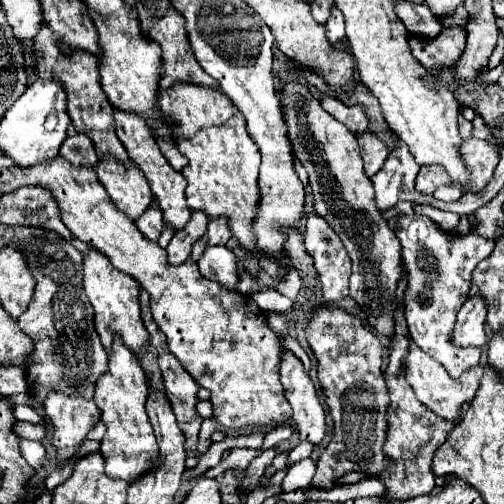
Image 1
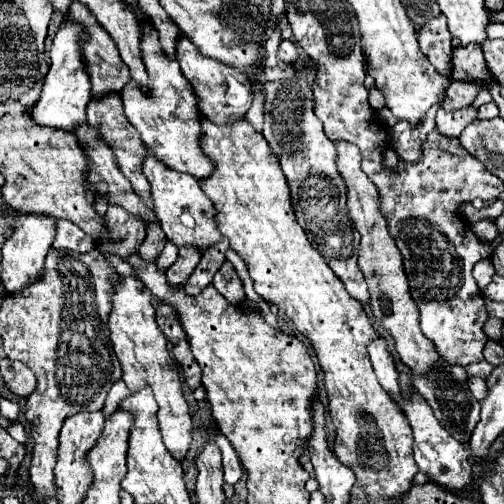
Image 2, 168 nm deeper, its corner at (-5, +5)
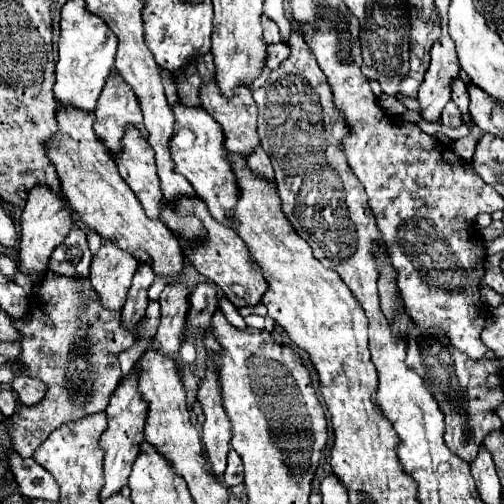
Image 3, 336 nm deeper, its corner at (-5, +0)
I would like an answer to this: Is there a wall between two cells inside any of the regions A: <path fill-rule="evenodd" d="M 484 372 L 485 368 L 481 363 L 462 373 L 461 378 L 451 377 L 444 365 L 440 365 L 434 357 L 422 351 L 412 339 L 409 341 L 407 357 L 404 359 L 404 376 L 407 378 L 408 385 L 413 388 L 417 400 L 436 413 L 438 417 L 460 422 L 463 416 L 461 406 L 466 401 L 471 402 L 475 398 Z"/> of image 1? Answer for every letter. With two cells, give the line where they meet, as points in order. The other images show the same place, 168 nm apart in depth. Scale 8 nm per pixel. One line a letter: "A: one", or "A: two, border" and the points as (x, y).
A: one

